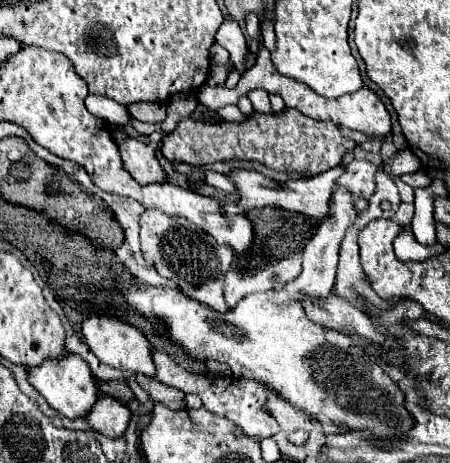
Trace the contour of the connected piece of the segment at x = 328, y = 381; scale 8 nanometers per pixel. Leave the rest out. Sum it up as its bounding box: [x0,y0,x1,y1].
[124,187,414,447]

